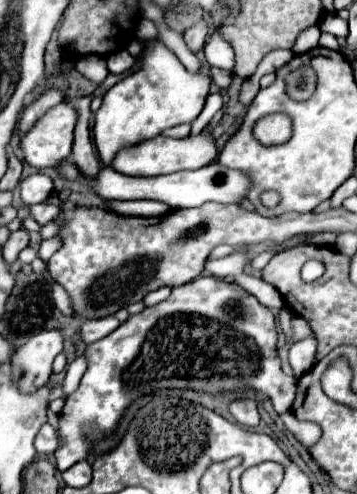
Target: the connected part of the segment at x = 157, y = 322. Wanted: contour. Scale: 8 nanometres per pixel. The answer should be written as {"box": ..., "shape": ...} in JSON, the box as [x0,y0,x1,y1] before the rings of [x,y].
{"box":[55,276,297,472],"shape":[[[199,276],[193,282],[175,286],[167,300],[149,306],[135,316],[129,316],[129,320],[123,322],[115,332],[87,346],[85,356],[89,360],[89,368],[83,374],[79,388],[67,396],[67,404],[59,416],[59,434],[63,444],[55,450],[57,470],[65,472],[73,464],[87,458],[91,444],[91,436],[87,436],[87,432],[109,436],[117,428],[131,400],[159,388],[193,388],[211,394],[223,390],[253,388],[263,392],[263,398],[269,398],[279,414],[289,412],[295,400],[297,378],[283,374],[275,344],[277,332],[273,312],[257,298],[251,298],[251,294],[245,292],[239,284],[223,282],[221,278],[213,276]]]}

